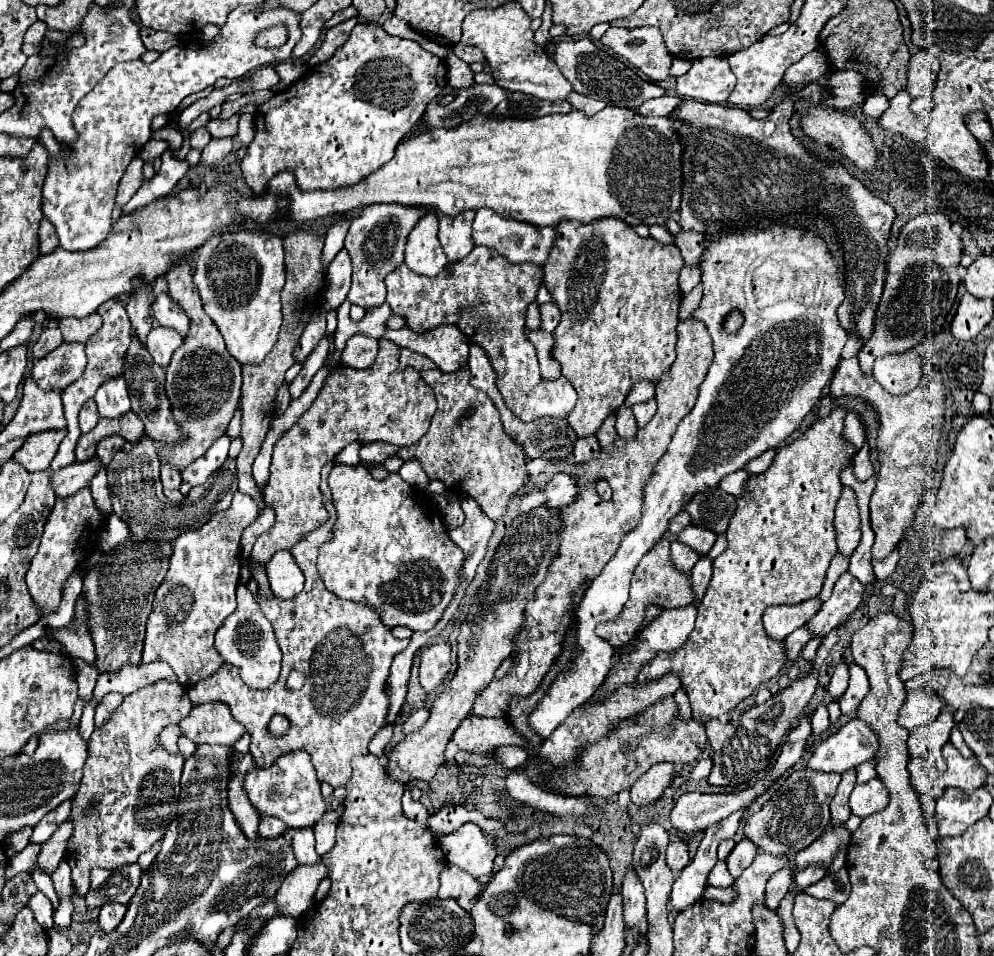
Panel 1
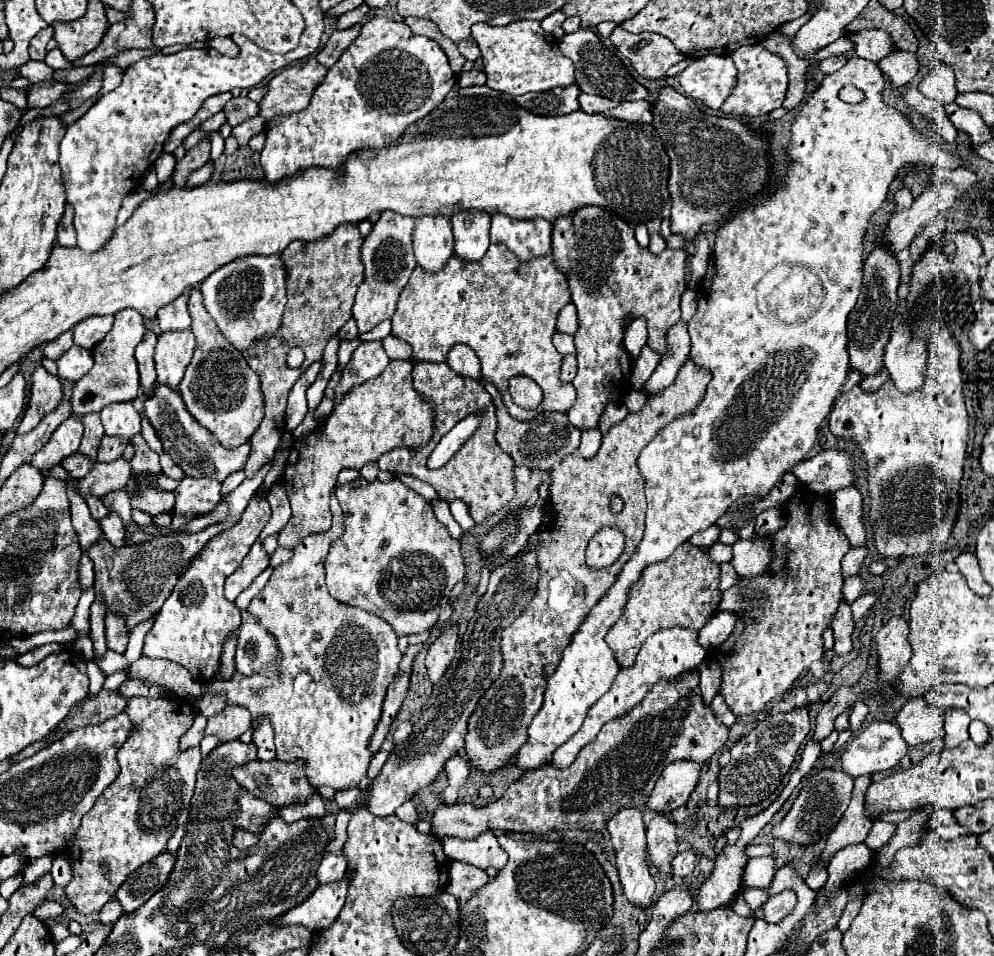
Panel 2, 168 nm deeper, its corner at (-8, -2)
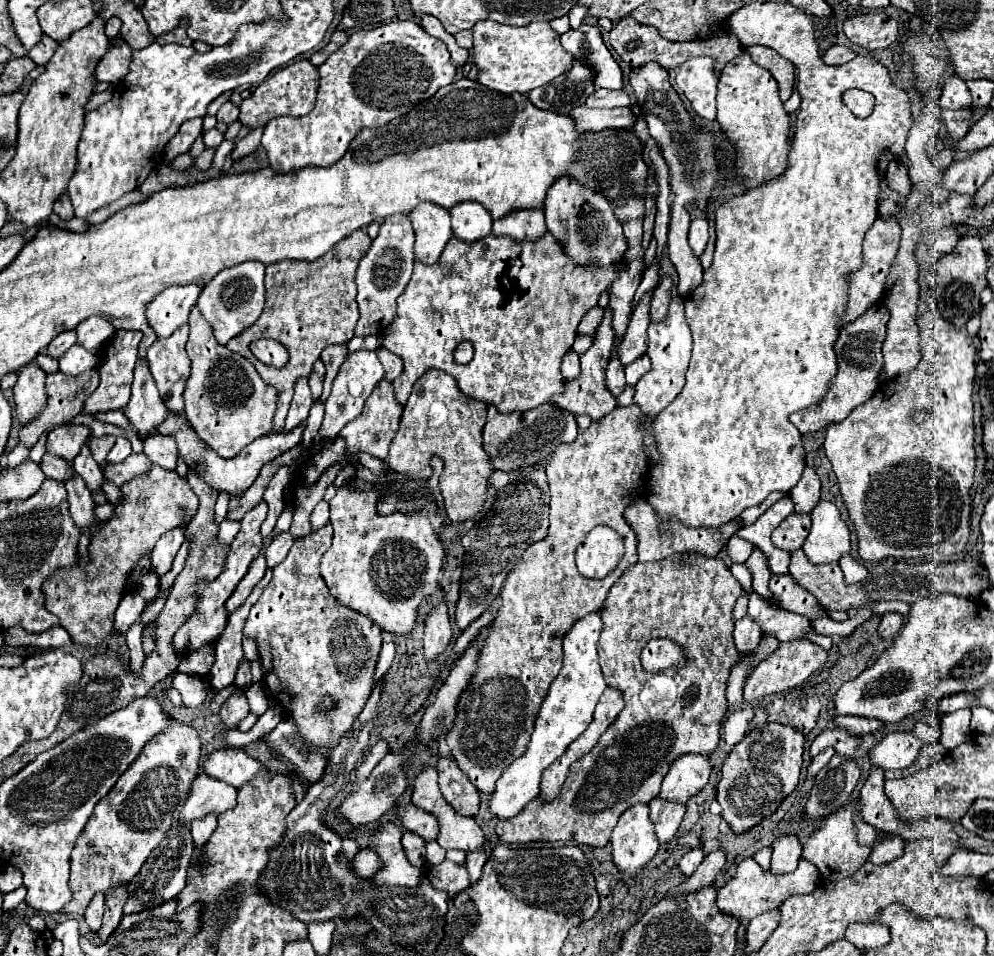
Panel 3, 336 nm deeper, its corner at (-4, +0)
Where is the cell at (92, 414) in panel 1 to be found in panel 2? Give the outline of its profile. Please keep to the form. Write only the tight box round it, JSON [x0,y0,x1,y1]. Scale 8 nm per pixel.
[80,413,104,459]

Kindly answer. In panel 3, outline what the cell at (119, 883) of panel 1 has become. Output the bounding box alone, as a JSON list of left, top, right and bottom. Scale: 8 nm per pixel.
[124,821,194,915]

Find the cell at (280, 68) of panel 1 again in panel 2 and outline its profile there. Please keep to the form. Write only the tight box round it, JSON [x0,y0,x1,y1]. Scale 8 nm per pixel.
[232,57,326,147]

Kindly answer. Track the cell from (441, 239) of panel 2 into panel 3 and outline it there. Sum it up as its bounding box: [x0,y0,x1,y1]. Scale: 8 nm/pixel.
[408,203,452,265]

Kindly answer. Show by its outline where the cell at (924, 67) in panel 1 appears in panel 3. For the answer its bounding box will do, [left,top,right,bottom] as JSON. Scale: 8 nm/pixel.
[940,77,972,109]

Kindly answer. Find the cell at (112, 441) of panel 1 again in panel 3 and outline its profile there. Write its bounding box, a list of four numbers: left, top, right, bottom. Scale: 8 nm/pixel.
[88,435,116,465]

